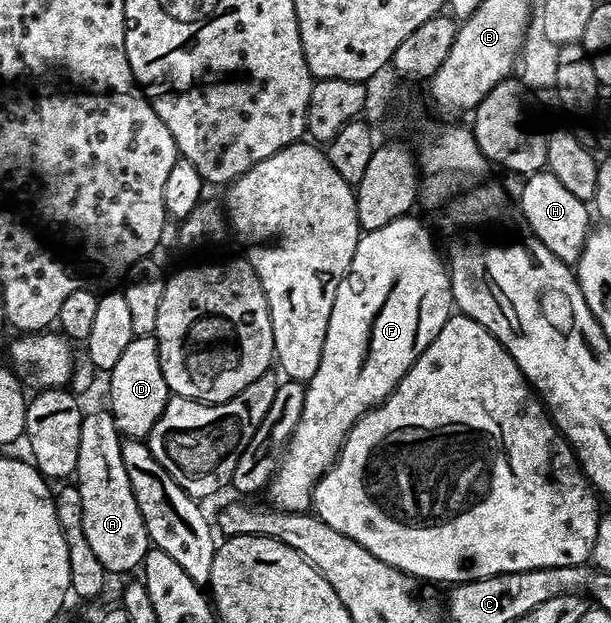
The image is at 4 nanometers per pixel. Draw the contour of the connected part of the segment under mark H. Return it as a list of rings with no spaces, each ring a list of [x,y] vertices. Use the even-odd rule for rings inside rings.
[[[550,171],[532,173],[527,177],[525,191],[517,198],[517,208],[526,221],[533,235],[557,255],[565,264],[574,266],[578,262],[581,251],[585,247],[585,239],[590,235],[593,228],[592,210],[588,202],[577,199],[569,190],[558,181],[557,175]]]

